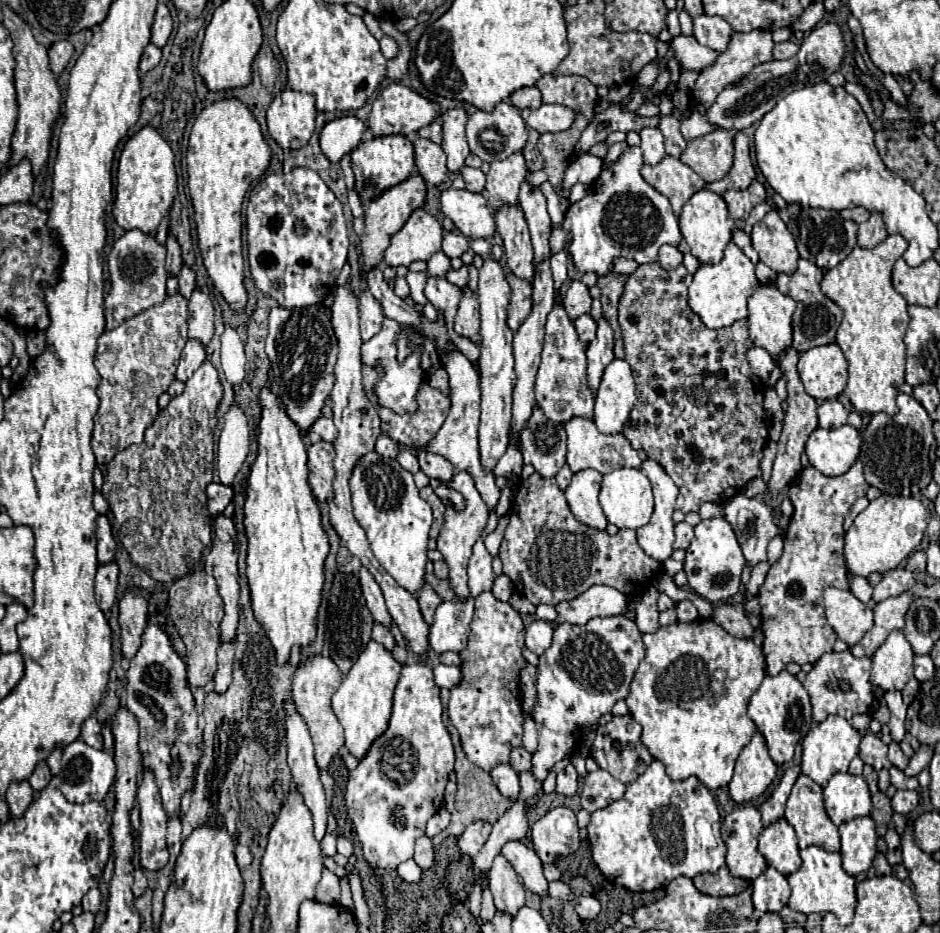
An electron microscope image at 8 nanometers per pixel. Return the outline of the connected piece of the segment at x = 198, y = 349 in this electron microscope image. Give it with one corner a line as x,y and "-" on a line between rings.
189,339
189,343
185,345
185,349
181,353
181,361
179,361
175,379
179,379
179,381
185,383
199,369
199,365
203,361
205,361
205,347
199,341

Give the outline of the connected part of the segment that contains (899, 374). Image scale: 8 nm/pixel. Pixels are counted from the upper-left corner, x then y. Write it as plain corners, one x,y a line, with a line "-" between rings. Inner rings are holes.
889,235
873,249
855,247
821,281
821,291
843,309
843,321
837,329
837,345
849,363
849,379
843,393
859,413
897,413
895,397
899,385
905,383
903,335
909,325
909,313
907,301
891,285
891,269
905,249
907,241
901,235

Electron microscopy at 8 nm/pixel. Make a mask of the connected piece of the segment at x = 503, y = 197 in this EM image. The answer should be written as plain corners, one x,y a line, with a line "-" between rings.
521,151
513,153
503,161
491,163
491,171
487,173
485,197
491,209
499,209
505,203
517,203
519,187
527,177
527,163

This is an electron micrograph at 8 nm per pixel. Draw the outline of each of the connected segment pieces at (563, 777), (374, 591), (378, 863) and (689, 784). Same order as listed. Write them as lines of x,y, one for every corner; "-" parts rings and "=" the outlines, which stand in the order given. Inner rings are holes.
569,763
561,773
557,773
557,793
573,797
579,789
579,775
575,767
=
361,567
359,569
359,579
361,579
361,589
363,589
363,595
365,595
365,601
367,601
367,607
373,615
373,619
383,623
383,625
391,625
391,615
385,607
383,593
381,593
381,587
377,585
375,577
365,567
=
405,665
395,687
393,713
389,727
379,735
359,765
349,773
345,805
355,825
357,837
363,845
363,855
371,867
397,869
399,863
413,857
415,841
425,835
425,823
431,819
441,803
443,791
453,771
455,753
451,737
443,725
443,707
439,701
439,687
433,681
433,671
427,665
-
403,743
409,743
409,763
395,763
401,779
389,779
383,773
385,757
391,757
=
653,761
647,767
647,771
639,775
637,781
627,785
627,791
621,799
591,813
587,833
593,861
611,883
623,885
631,891
655,891
659,887
665,887
679,875
695,877
699,873
715,873
719,867
723,867
725,843
721,839
719,827
721,827
721,817
709,789
703,787
703,783
699,783
695,777
689,777
685,781
673,781
665,773
663,763

